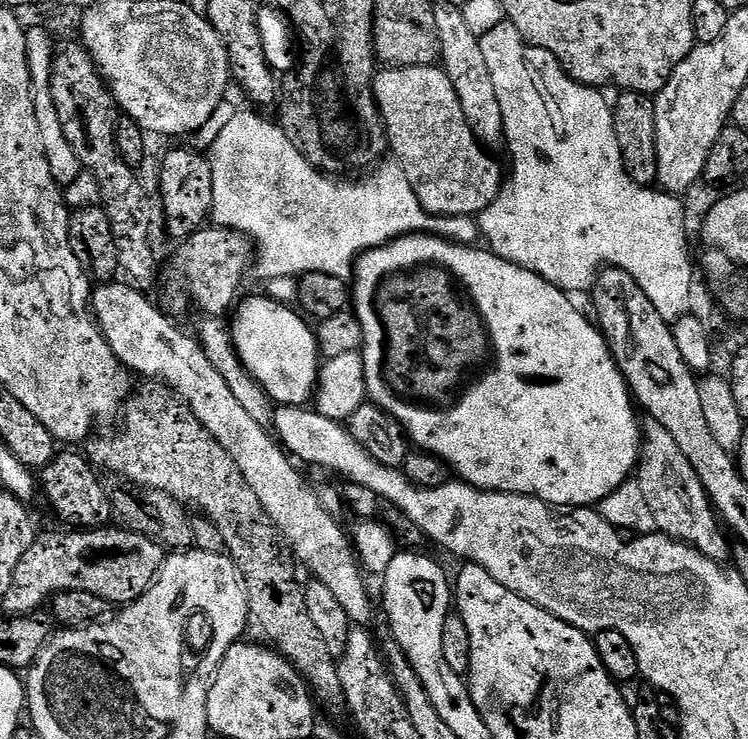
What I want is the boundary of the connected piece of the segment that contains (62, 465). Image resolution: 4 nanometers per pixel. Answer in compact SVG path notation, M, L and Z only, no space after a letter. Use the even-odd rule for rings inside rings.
M60 450L57 451L56 457L50 461L48 465L39 473L38 484L44 492L48 495L48 500L52 503L52 508L65 520L65 525L79 526L84 530L91 530L94 528L103 528L111 525L114 520L114 513L112 510L112 498L109 489L104 489L104 484L99 480L97 469L88 463L87 455L76 453L76 450Z

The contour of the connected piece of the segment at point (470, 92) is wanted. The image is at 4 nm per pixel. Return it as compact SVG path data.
M439 4L434 7L434 22L438 25L438 42L440 43L439 63L444 72L454 85L454 94L458 94L458 102L462 102L462 114L466 114L466 122L470 130L476 135L476 139L485 149L493 150L505 143L504 119L502 118L502 106L498 106L498 93L494 91L494 78L490 78L490 66L486 62L486 54L482 54L480 37L470 30L463 11L452 4Z

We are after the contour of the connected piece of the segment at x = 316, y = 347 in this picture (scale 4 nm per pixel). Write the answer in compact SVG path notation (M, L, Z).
M267 294L243 300L235 305L236 317L230 320L240 361L256 375L257 382L277 405L307 405L313 399L322 367L321 348L313 325L295 307L279 304Z

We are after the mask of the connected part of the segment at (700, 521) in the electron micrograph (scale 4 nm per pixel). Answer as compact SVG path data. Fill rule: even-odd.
M650 418L645 419L642 424L640 459L636 461L634 480L642 490L651 513L654 514L657 533L689 544L711 560L724 562L729 559L729 537L698 474L694 474L694 466L690 466L686 454L682 454L681 448L678 447L678 442L674 442L674 437L659 422Z

